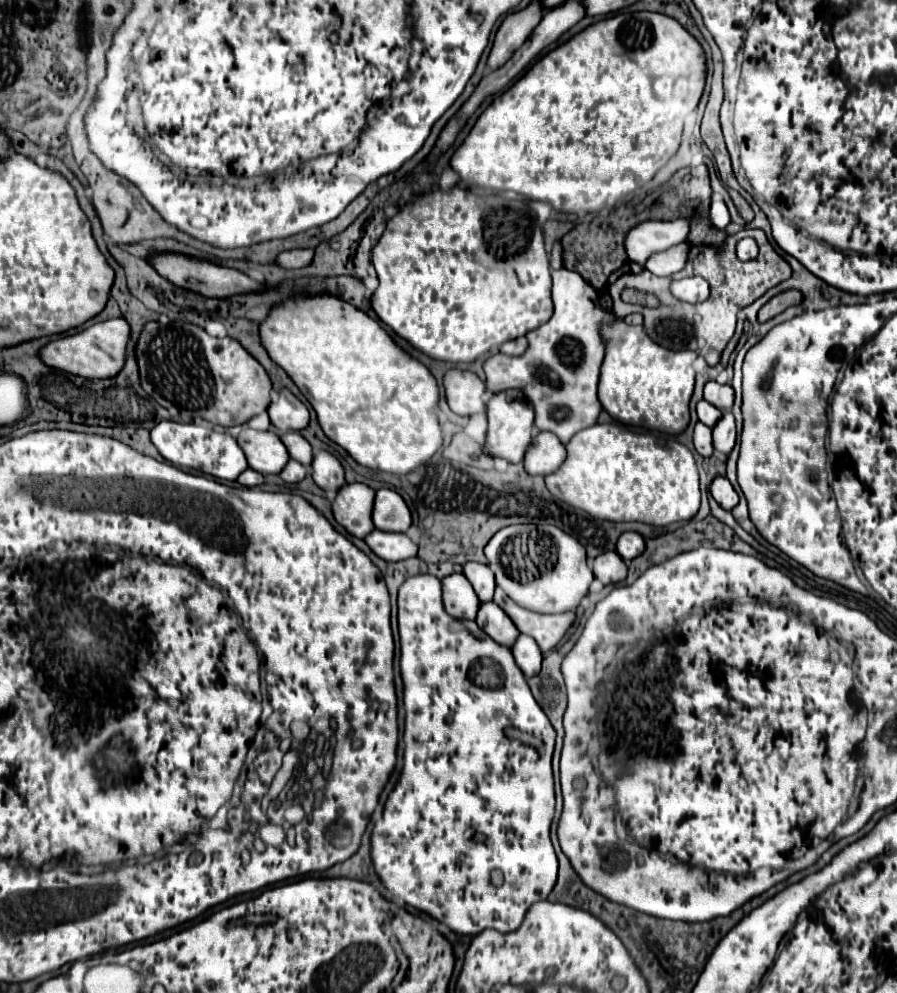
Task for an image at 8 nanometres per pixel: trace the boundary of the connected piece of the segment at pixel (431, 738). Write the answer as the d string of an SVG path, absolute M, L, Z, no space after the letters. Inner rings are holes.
M412 576L408 578L398 592L398 628L400 628L400 668L402 668L402 682L404 682L404 708L406 708L406 730L404 730L404 768L400 774L400 780L392 794L388 796L388 802L384 806L382 820L374 824L372 832L372 860L374 868L384 882L384 886L390 890L396 902L400 905L414 906L422 912L428 912L434 916L438 922L444 922L450 930L458 934L478 934L484 928L492 928L498 932L512 932L516 930L522 920L526 910L538 902L546 900L548 894L552 892L556 884L556 874L558 874L558 858L550 842L550 822L554 816L554 780L552 780L552 754L554 754L554 744L556 744L556 730L552 728L550 720L534 700L526 678L522 670L516 666L514 656L510 648L496 644L490 636L482 632L478 638L470 632L470 624L456 620L446 614L442 606L442 584L434 576ZM478 658L492 658L494 662L500 664L500 668L506 672L506 684L498 688L498 692L486 688L478 688L466 680L466 668L470 663ZM494 870L502 872L504 882L500 886L494 886L490 876Z

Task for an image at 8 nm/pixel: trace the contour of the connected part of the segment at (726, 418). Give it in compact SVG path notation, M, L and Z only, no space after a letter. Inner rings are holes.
M726 412L722 416L722 420L718 420L718 424L714 426L714 450L728 456L734 448L734 442L736 442L734 416L732 416L732 412Z

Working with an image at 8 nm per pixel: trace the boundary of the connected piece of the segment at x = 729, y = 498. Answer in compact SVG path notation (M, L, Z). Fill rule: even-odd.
M722 476L714 478L714 482L710 486L710 494L726 510L732 510L738 504L738 494L732 488L732 484L728 482L728 478L722 478Z

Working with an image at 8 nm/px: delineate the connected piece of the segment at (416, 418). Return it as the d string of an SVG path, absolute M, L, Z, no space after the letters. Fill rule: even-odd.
M300 294L298 298L290 298L270 308L260 324L260 342L268 356L284 368L312 404L320 416L324 434L340 444L358 464L402 476L430 460L430 456L442 446L442 432L434 414L438 404L436 378L422 362L402 350L378 320L370 318L356 306L330 294Z

